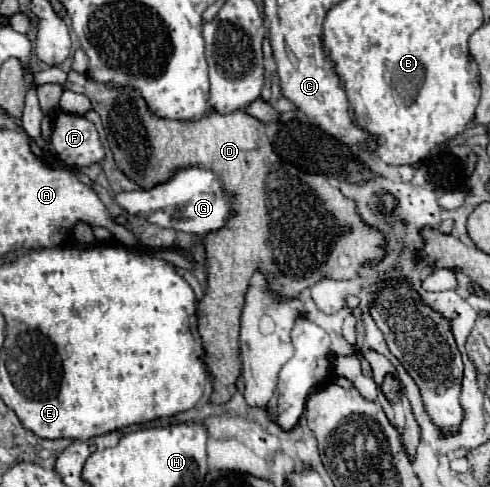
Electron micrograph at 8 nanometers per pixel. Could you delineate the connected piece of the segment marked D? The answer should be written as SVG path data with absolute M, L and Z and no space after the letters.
M69 72L65 86L57 84L43 84L37 88L39 104L43 114L51 114L55 110L55 92L73 90L89 96L93 108L99 112L103 120L103 128L109 140L109 146L113 150L117 166L135 180L141 188L155 186L157 182L165 182L169 174L173 174L173 168L181 166L209 166L211 170L217 170L221 174L221 180L233 194L237 194L237 214L229 220L229 226L225 230L219 230L217 234L209 234L205 238L205 252L207 252L207 282L209 288L203 296L203 300L197 304L197 316L199 316L199 334L205 348L205 364L209 372L215 378L215 390L211 396L211 402L223 404L231 398L235 392L235 380L241 374L241 362L239 362L239 316L243 310L243 296L249 284L249 278L255 270L261 270L269 280L273 290L283 298L297 298L301 290L313 286L323 276L345 280L345 278L357 278L359 270L365 262L371 266L379 264L387 254L387 238L381 230L371 228L363 222L363 218L357 214L357 204L351 198L345 198L339 188L331 186L325 176L321 174L305 174L291 164L283 164L283 160L275 154L269 136L265 134L265 124L253 116L249 116L245 110L235 110L231 114L219 114L217 110L207 110L201 120L169 120L159 118L149 110L145 104L145 98L135 88L125 86L107 86L91 80L85 74Z

